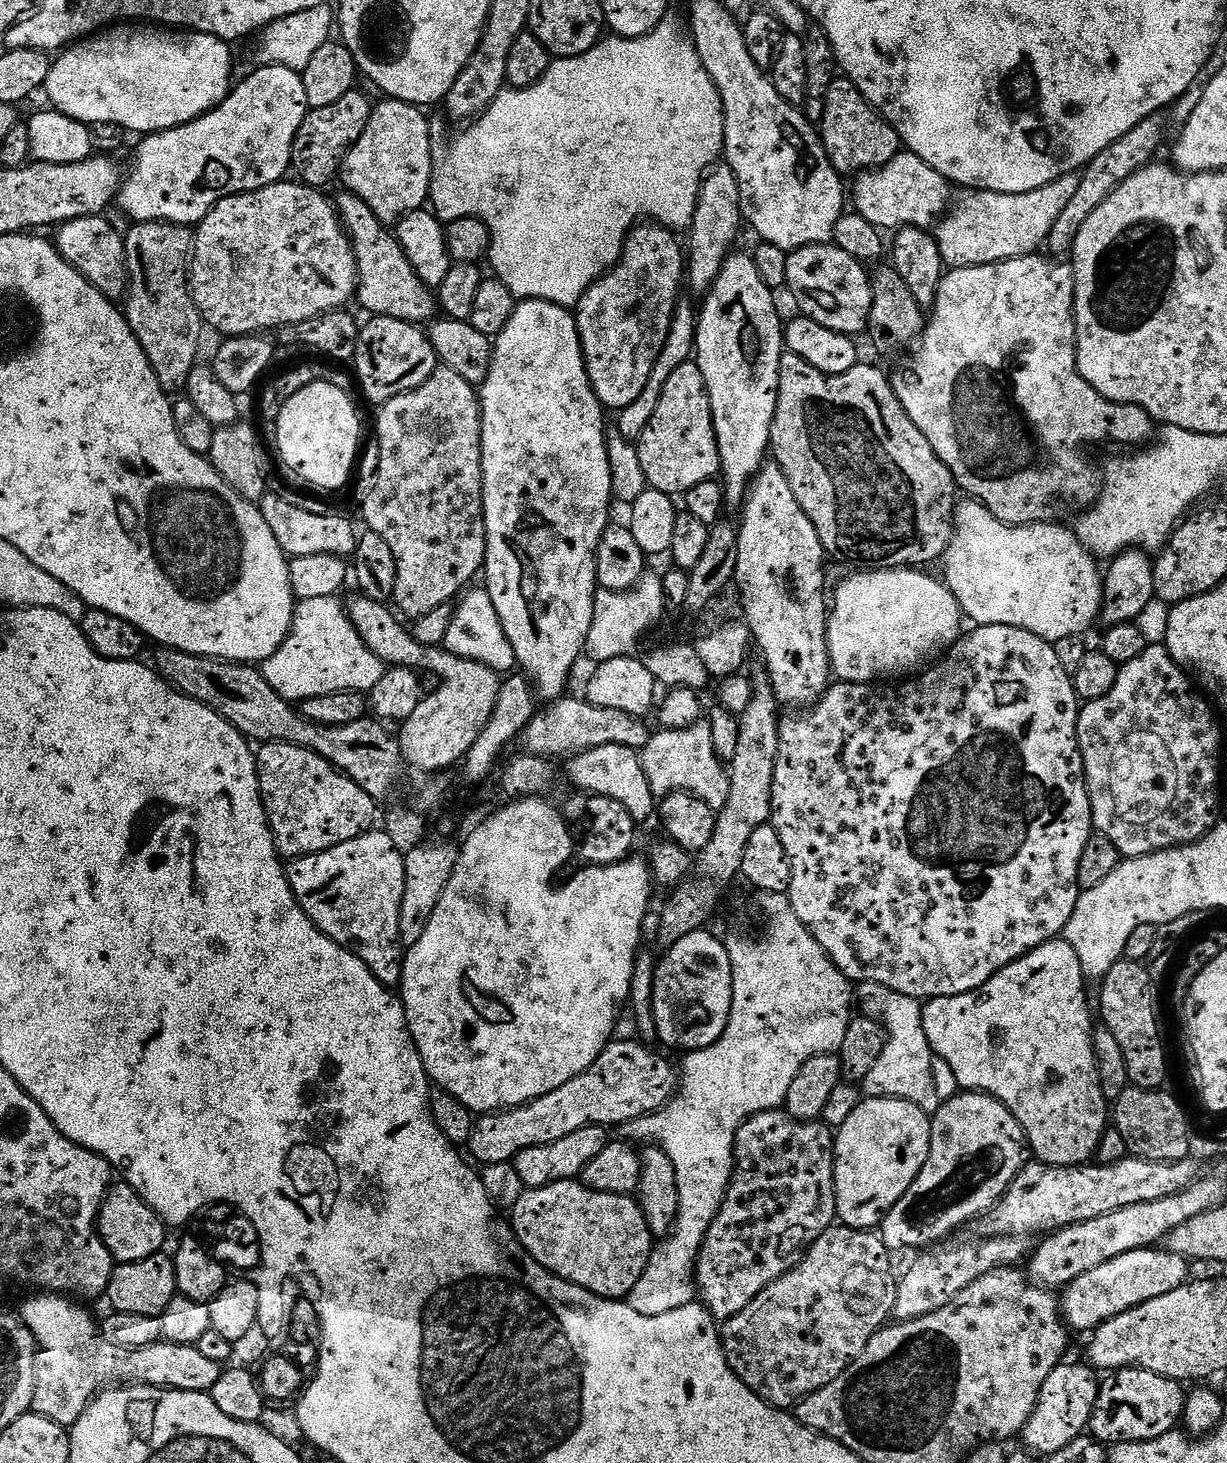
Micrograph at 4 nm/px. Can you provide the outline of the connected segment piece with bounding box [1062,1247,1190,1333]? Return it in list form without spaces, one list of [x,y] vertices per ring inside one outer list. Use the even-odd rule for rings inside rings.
[[[1151,1247],[1118,1254],[1118,1258],[1082,1274],[1073,1284],[1069,1284],[1063,1293],[1064,1300],[1062,1296],[1062,1316],[1067,1327],[1091,1333],[1110,1318],[1189,1283],[1190,1264],[1185,1257],[1171,1250],[1156,1251],[1160,1250]]]

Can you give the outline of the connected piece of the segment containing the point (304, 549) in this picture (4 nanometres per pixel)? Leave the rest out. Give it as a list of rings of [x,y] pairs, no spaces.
[[[265,494],[258,502],[261,514],[266,518],[278,546],[282,546],[284,555],[289,558],[309,556],[310,554],[330,554],[331,556],[351,557],[358,543],[358,532],[344,516],[335,516],[332,512],[311,512],[300,504],[291,504],[284,496]]]

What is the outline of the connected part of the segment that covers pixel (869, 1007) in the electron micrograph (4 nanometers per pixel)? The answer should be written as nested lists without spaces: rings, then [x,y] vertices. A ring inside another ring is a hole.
[[[857,983],[854,988],[854,996],[858,1001],[859,1011],[865,1017],[880,1021],[887,1035],[887,1044],[882,1050],[884,1060],[878,1058],[874,1067],[862,1083],[865,1099],[878,1097],[890,1097],[904,1100],[918,1106],[924,1113],[933,1116],[943,1104],[943,1097],[938,1097],[938,1088],[934,1078],[934,1053],[924,1029],[924,1009],[921,1001],[913,996],[898,994],[881,984]],[[896,1056],[896,1060],[892,1060]]]

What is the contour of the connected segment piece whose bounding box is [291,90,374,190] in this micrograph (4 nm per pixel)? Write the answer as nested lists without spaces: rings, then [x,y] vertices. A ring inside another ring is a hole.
[[[360,90],[347,92],[338,102],[330,106],[313,108],[296,135],[292,147],[293,173],[297,172],[299,183],[317,190],[323,189],[323,184],[328,184],[332,179],[341,175],[346,154],[358,142],[366,122],[370,118],[374,104],[360,93]]]

